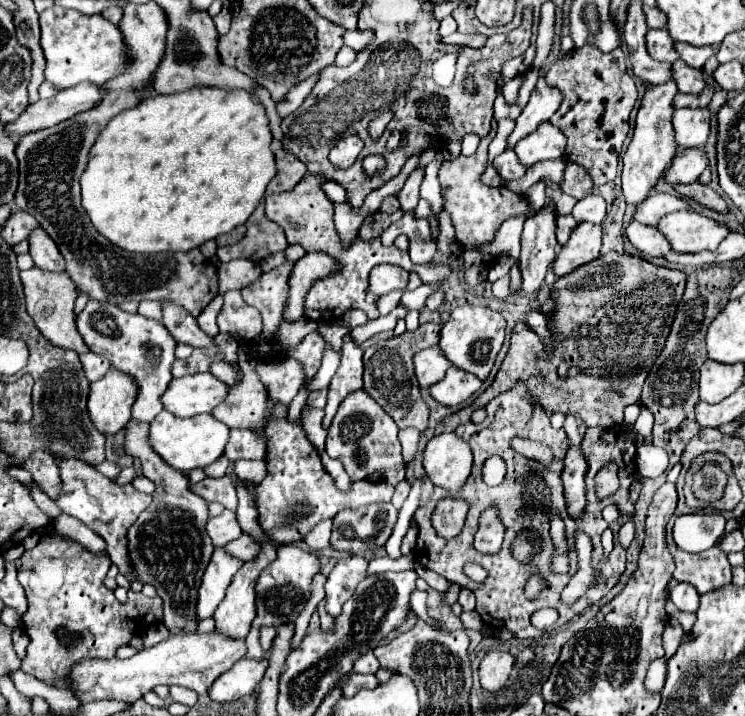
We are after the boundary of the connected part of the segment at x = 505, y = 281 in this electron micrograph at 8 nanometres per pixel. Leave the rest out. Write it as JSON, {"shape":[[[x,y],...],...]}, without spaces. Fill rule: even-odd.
{"shape":[[[507,275],[492,284],[493,295],[497,298],[504,298],[504,296],[510,296],[512,294],[510,288],[510,276]]]}

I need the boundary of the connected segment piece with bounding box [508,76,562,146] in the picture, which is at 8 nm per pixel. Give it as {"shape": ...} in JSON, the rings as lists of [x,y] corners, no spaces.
{"shape":[[[540,76],[536,82],[536,88],[530,94],[530,102],[518,116],[514,132],[508,136],[508,144],[514,146],[518,140],[534,132],[540,122],[550,120],[550,116],[560,108],[560,104],[562,104],[562,92],[546,84],[546,78]]]}

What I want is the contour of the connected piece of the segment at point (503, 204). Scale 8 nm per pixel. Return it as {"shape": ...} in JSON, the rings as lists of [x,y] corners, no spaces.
{"shape":[[[495,118],[491,121],[491,128],[488,136],[480,140],[478,152],[474,156],[470,156],[470,158],[458,156],[456,160],[444,162],[440,172],[438,172],[440,184],[446,186],[446,194],[444,194],[446,196],[446,204],[444,204],[444,210],[448,210],[450,216],[452,216],[456,238],[460,242],[468,244],[468,246],[492,240],[494,232],[498,230],[498,226],[506,218],[526,212],[526,206],[528,206],[524,196],[518,196],[518,194],[510,192],[505,186],[498,188],[488,187],[480,184],[480,180],[478,180],[480,174],[488,166],[488,146],[497,132],[497,120]]]}

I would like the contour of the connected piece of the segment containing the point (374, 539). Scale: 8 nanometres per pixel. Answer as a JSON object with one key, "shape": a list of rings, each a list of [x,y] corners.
{"shape":[[[370,504],[334,516],[330,546],[350,554],[372,554],[384,546],[396,524],[398,510],[392,504]]]}

